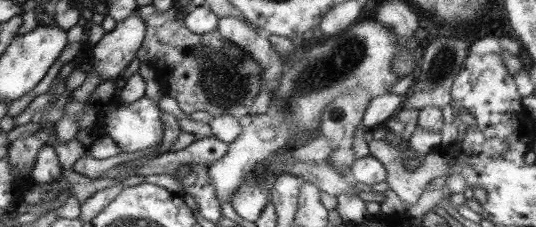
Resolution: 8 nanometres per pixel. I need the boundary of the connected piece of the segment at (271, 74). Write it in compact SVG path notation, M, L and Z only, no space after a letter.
M234 16L217 17L214 31L234 43L238 49L248 53L255 62L260 64L261 89L266 89L271 96L277 79L282 75L282 59L272 50L266 35L245 20L239 20Z

